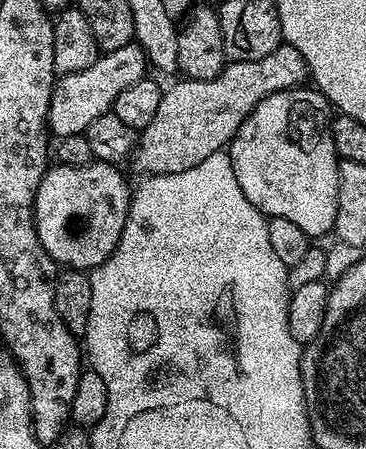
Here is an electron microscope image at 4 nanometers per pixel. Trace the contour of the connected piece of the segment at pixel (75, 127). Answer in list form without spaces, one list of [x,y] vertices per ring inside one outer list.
[[[131,42],[114,52],[98,55],[97,61],[87,70],[79,70],[75,74],[60,77],[54,83],[53,97],[49,107],[49,131],[54,137],[80,136],[103,114],[113,107],[115,98],[127,86],[135,86],[135,82],[146,79],[147,59],[140,44]]]

